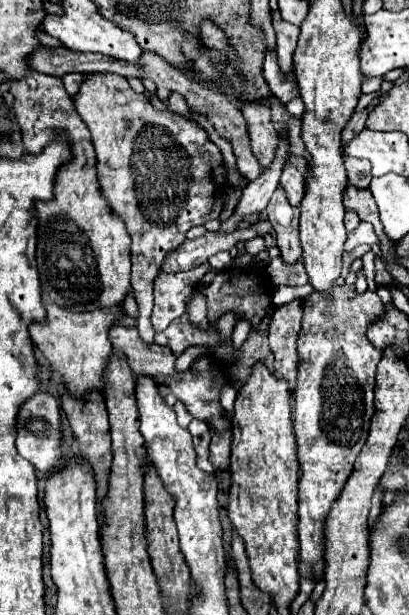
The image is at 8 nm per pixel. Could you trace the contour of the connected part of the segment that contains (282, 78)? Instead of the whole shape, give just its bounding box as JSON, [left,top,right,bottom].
[263,49,299,103]

